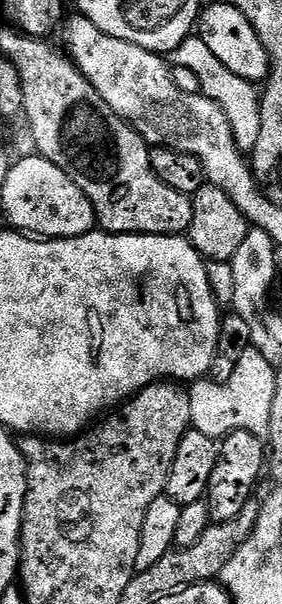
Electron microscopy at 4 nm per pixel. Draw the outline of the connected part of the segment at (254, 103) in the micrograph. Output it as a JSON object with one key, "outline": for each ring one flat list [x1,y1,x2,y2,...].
{"outline":[[190,34,173,51,171,60,174,65,186,67,195,74,201,87,200,95,205,96,211,102,215,102,221,107,223,114,227,114,227,122,231,126,231,134,235,138,237,149,240,152,252,154,255,146,259,142,259,130,261,129,261,92,259,91,258,85,247,78,239,78,239,74,231,74,231,70,227,70,227,66,223,66,223,62,219,62,219,58,215,58,215,54,211,54,211,50,207,50,207,42,203,42,200,36,196,34]]}

